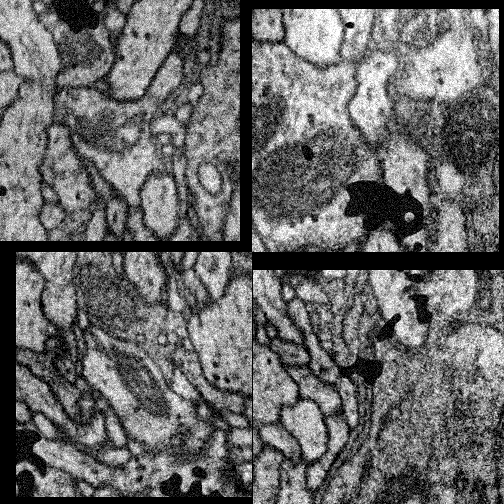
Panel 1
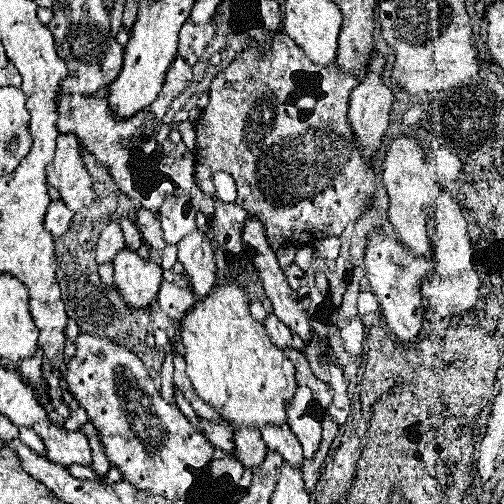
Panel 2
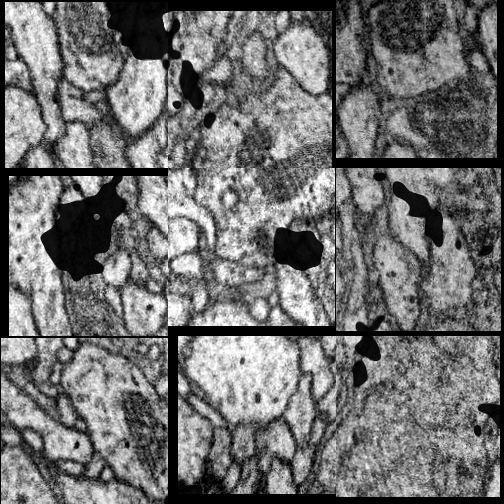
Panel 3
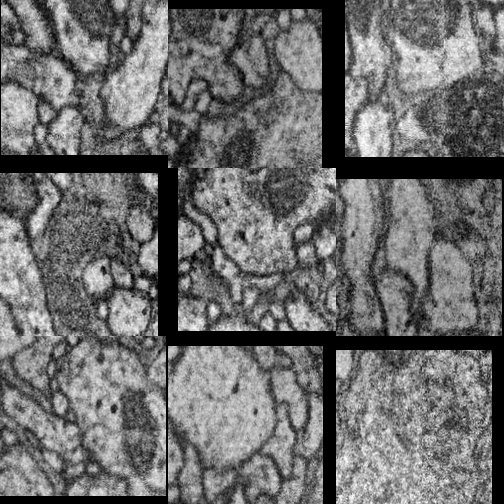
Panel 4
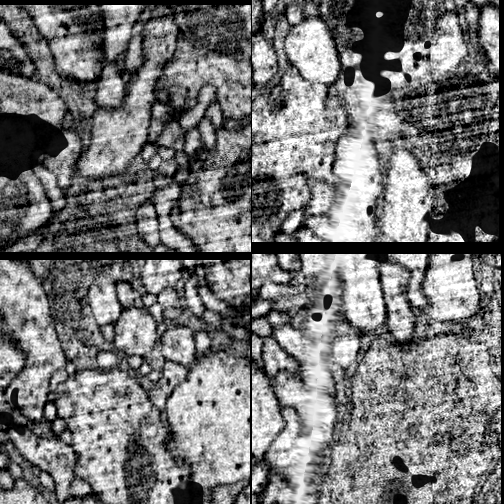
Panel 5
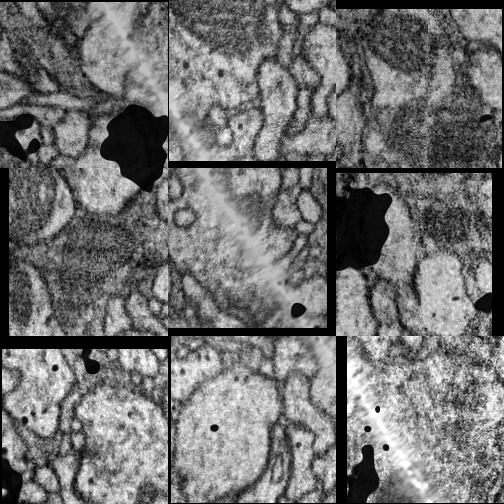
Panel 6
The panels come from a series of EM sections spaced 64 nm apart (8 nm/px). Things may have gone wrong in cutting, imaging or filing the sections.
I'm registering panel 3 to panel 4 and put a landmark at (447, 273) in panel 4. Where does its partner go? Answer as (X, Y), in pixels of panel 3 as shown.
(448, 255)

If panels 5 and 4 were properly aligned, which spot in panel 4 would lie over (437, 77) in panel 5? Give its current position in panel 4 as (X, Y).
(450, 84)

